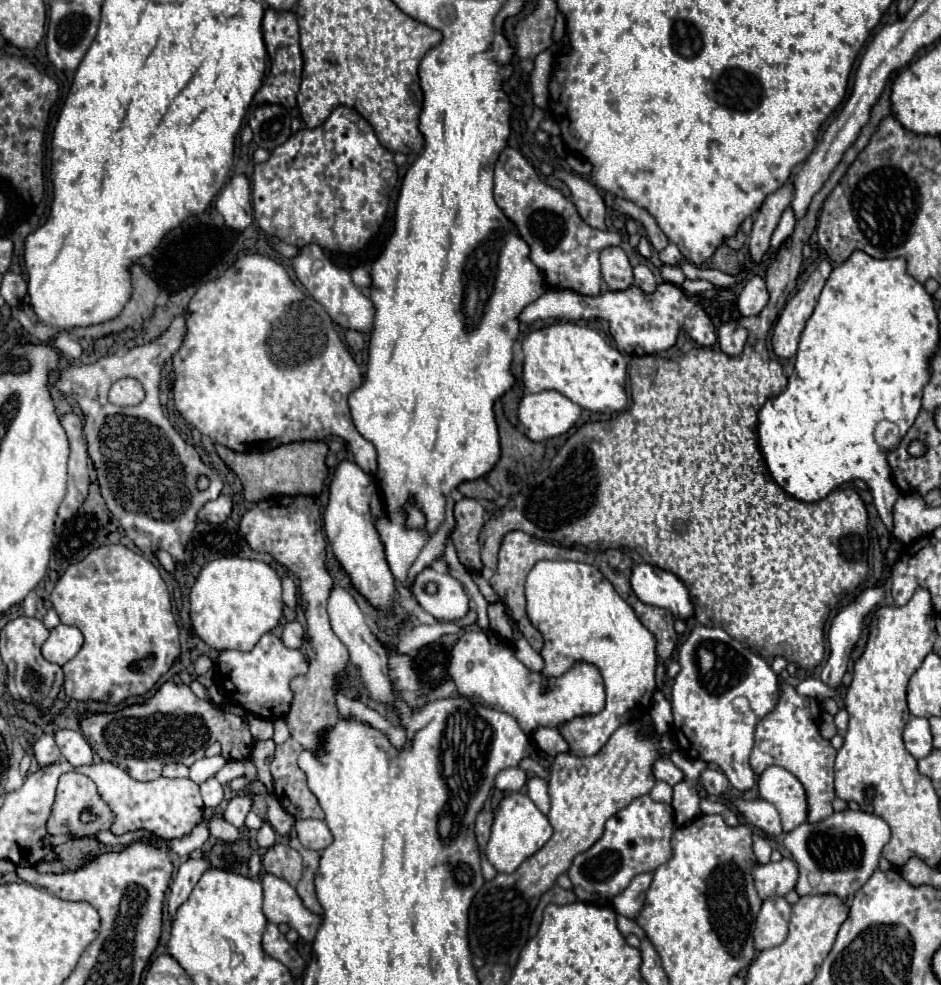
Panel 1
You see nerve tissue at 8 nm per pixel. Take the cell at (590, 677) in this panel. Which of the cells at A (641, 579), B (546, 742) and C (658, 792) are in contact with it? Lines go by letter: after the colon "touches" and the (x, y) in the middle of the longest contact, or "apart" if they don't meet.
A: apart
B: touches (543, 725)
C: apart

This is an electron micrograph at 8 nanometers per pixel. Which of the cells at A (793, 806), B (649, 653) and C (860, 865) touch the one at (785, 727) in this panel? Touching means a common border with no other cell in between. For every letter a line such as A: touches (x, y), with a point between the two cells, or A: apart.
A: touches (795, 777)
B: apart
C: touches (821, 820)

